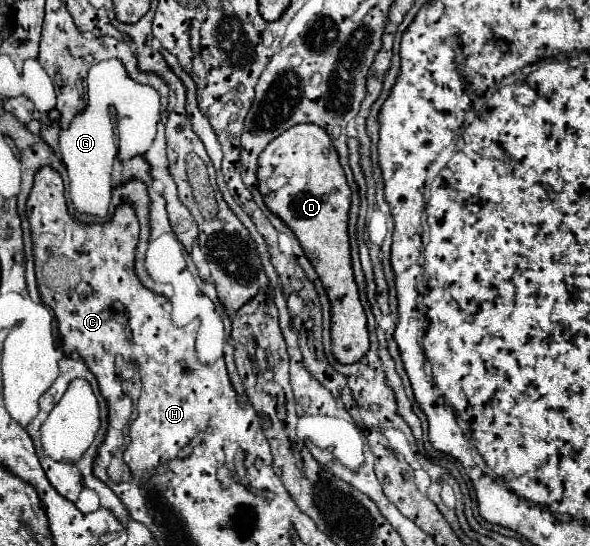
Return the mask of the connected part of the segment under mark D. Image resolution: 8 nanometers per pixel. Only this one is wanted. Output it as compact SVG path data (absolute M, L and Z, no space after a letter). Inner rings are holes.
M298 124L274 138L258 158L258 190L266 206L296 234L328 292L332 304L332 354L342 364L358 362L368 352L370 338L350 258L350 186L328 132L316 124ZM272 176L284 176L286 184L270 190L268 178Z

